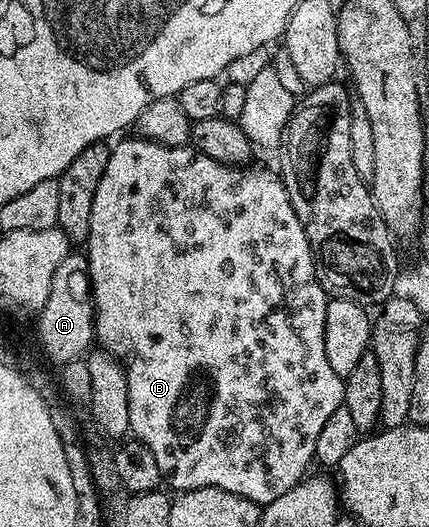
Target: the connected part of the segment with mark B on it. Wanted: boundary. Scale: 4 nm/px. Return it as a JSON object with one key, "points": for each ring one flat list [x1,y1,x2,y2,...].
{"points":[[133,138,134,140,119,139,111,147,108,166,104,166,104,178,100,178,100,186,96,186,96,198,92,202,92,226,90,227,90,237,84,242,84,255,88,262,90,271,90,295,94,297,94,334,97,343,105,351,118,357,122,364,122,369,126,371,126,381,128,382,128,418,130,419,130,432,137,439,143,440,152,450,152,455,156,458,156,466,160,466,165,483,171,484,178,492,187,492,197,488,219,488,228,490,232,494,240,494,248,498,254,504,265,506,276,502,280,494,288,494,292,486,296,486,307,475,309,464,315,463,314,451,316,450,316,438,320,434,320,429,324,422,328,422,328,417,343,407,345,398,345,386,343,377,332,370,328,363,328,354,324,354,324,314,326,313,327,295,320,286,316,278,314,269,314,255,310,249,310,243,306,237,306,225,296,218,296,210,292,210,292,202,288,198,288,190,282,185,281,175,277,171,269,172,266,168,254,168,255,166,231,166,221,164,212,158,208,158,202,152,194,151,193,147,169,148,163,144,155,144,152,140]]}

